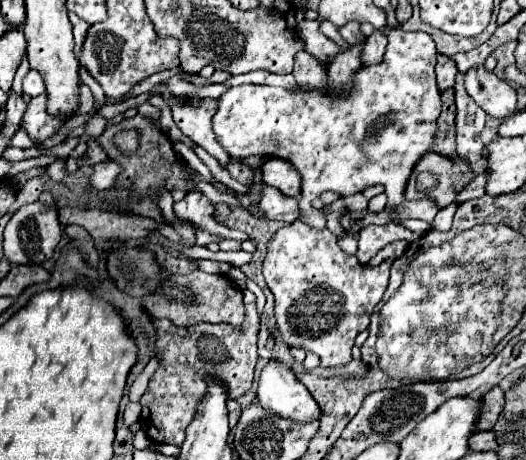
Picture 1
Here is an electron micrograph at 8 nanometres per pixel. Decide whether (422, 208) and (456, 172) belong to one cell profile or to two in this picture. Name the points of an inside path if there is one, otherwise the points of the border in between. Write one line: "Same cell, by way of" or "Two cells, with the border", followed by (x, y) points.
Two cells, with the border (406, 200), (429, 198), (435, 202), (435, 205), (437, 205), (437, 207), (440, 210)

